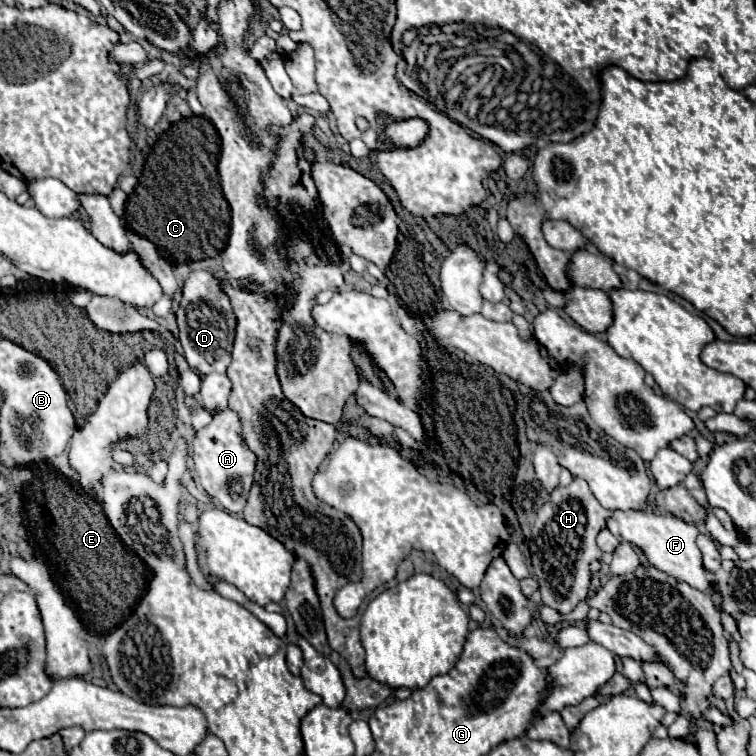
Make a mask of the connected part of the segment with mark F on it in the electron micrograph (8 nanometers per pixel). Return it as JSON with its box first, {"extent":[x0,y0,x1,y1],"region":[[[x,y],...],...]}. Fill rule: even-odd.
{"extent":[606,510,712,592],"region":[[[614,510],[612,516],[606,520],[606,528],[618,538],[626,540],[628,544],[636,546],[642,550],[646,560],[656,566],[658,570],[688,582],[690,586],[702,590],[702,592],[712,592],[710,590],[710,574],[702,570],[702,558],[700,550],[696,546],[696,536],[700,534],[694,524],[686,524],[680,518],[674,516],[662,516],[654,512],[642,512],[642,510]]]}

